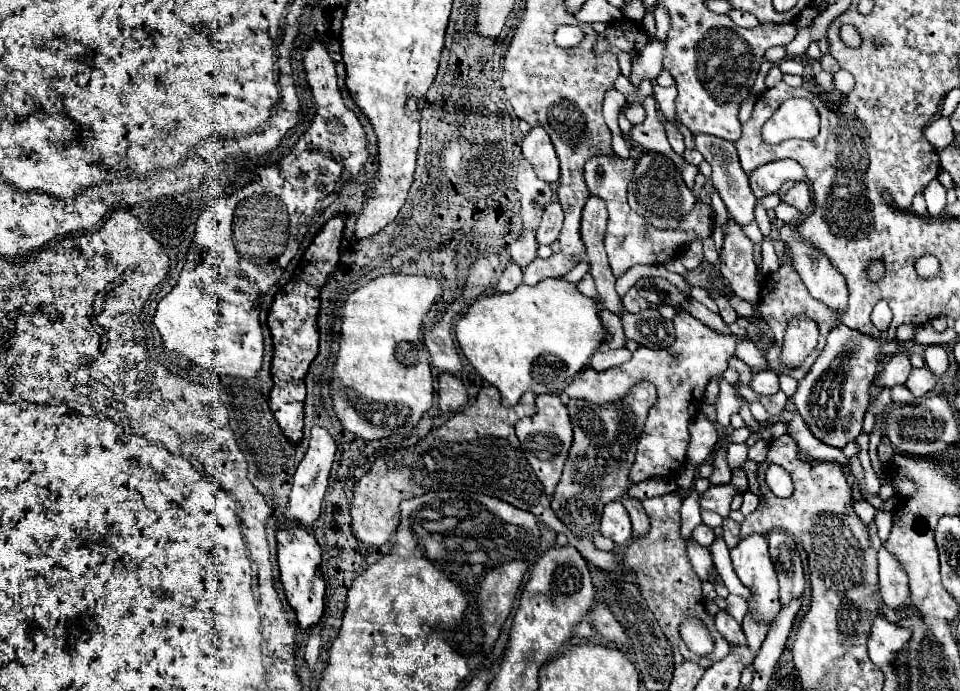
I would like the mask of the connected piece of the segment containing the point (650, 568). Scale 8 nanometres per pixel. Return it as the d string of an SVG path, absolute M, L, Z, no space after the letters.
M665 494L659 498L649 498L643 500L643 508L647 512L647 516L651 518L651 528L647 534L643 534L641 538L635 538L629 542L629 548L623 554L623 566L631 568L637 578L631 580L629 576L623 576L627 582L633 582L639 586L643 598L647 600L651 612L657 616L661 630L667 634L667 638L671 638L671 642L675 642L681 650L681 654L687 658L687 648L685 644L679 640L679 624L685 618L697 618L701 620L711 636L713 636L713 652L707 654L701 662L707 662L707 668L715 662L719 662L723 656L727 656L727 652L731 650L731 646L727 644L727 640L723 640L723 636L719 636L713 618L705 612L703 608L703 596L701 596L701 580L697 578L697 574L693 572L687 552L685 552L685 540L679 536L679 526L681 526L681 518L679 518L679 508L681 508L681 498L677 494Z

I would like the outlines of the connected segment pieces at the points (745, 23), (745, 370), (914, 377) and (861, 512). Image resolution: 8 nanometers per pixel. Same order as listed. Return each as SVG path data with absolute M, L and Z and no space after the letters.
M733 10L729 14L729 18L737 24L737 26L743 26L743 28L755 28L759 24L759 20L747 12L739 12L739 10Z
M735 356L730 359L729 366L736 369L739 374L739 382L744 385L749 385L753 375L751 367L739 360Z
M923 366L923 368L913 368L913 372L909 374L905 384L915 396L925 396L927 392L931 392L937 386L937 382L939 382L939 378L927 366Z
M857 500L857 502L853 502L855 506L855 512L857 512L857 516L861 518L861 522L865 524L865 526L869 526L871 522L873 522L873 518L875 518L875 508L869 504L869 502L865 502L865 500Z

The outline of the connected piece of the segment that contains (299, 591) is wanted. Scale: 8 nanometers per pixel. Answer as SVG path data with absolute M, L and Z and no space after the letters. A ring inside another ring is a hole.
M287 524L277 530L277 562L281 570L281 584L285 590L285 596L293 610L297 612L297 622L301 628L309 628L319 622L323 614L323 596L325 596L325 580L319 572L321 564L321 548L317 544L315 534L309 528L303 528L299 524ZM289 534L295 536L293 542L289 542Z

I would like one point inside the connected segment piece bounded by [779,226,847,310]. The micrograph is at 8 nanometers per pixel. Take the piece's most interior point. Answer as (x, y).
(824, 282)

